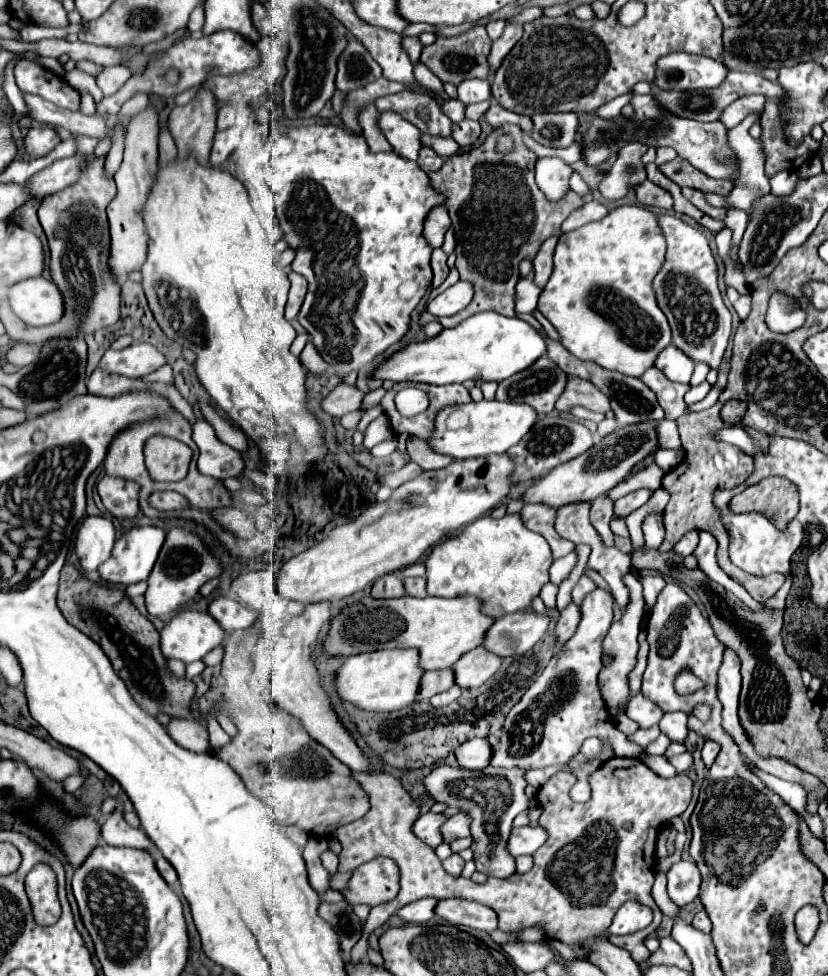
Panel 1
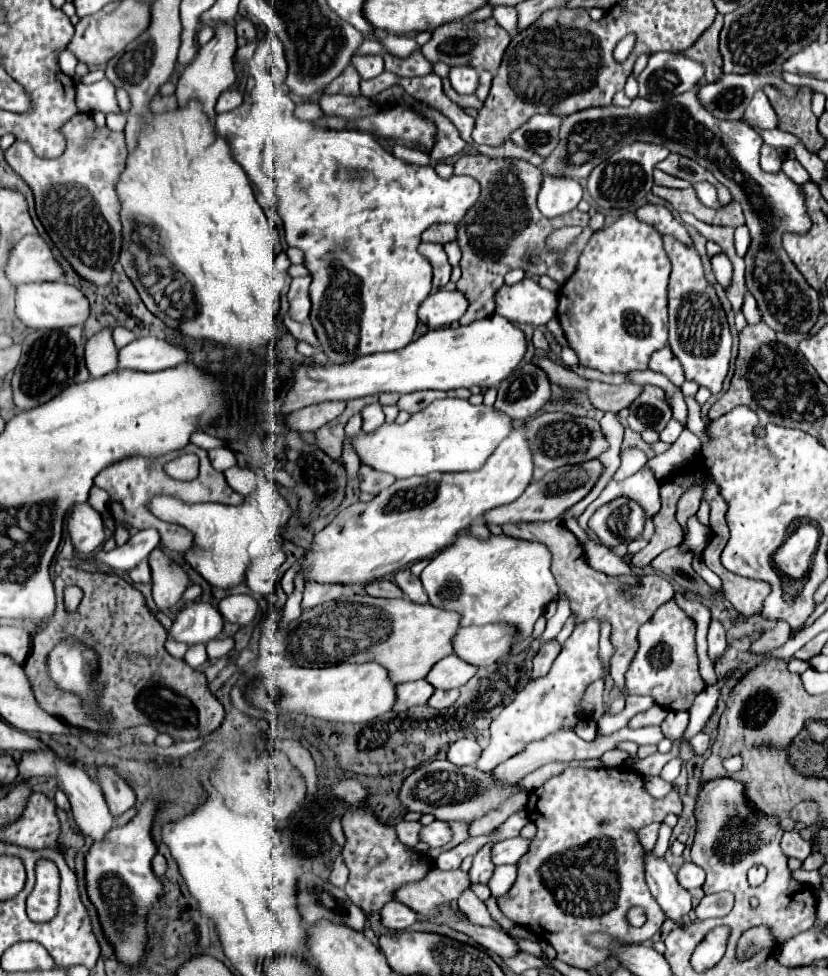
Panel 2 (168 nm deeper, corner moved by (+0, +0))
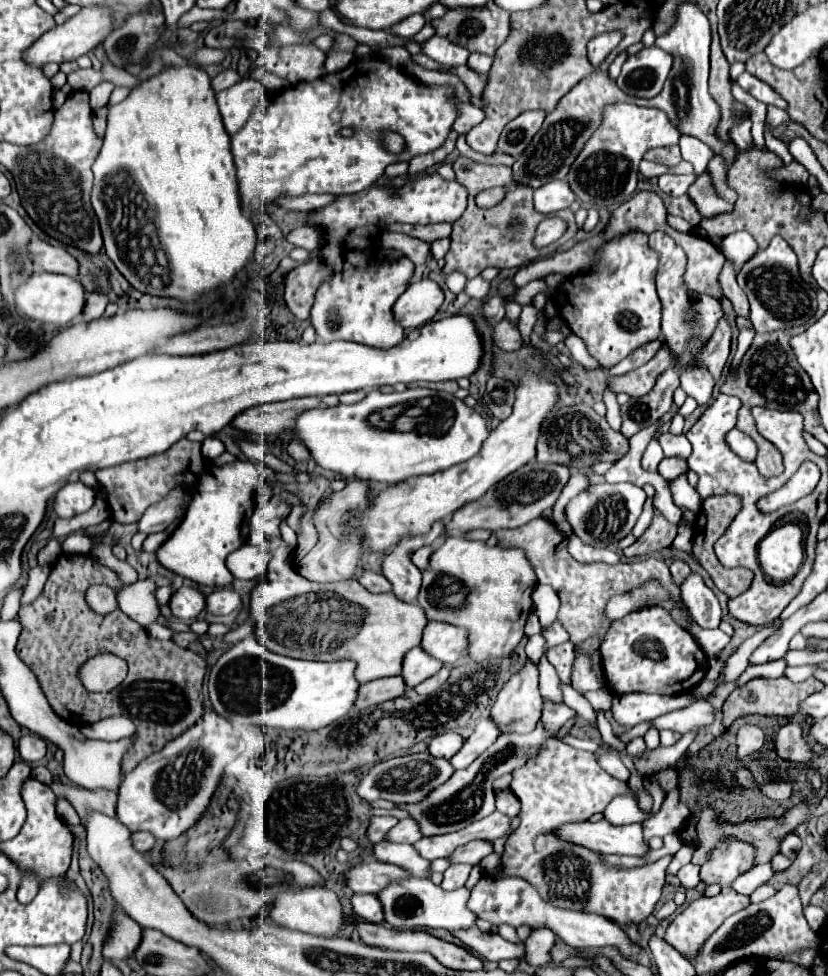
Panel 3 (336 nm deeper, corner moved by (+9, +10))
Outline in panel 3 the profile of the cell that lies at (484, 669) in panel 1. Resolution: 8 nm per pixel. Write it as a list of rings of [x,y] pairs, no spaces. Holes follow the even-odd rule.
[[[421,646],[413,648],[411,652],[407,652],[407,660],[403,664],[403,672],[401,676],[407,680],[407,686],[413,688],[419,682],[435,676],[445,664],[433,656],[429,656]]]

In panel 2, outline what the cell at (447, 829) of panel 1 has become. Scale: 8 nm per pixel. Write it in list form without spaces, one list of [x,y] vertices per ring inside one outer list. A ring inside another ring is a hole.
[[[434,820],[432,824],[424,826],[420,832],[420,842],[428,844],[430,848],[442,848],[444,844],[448,844],[452,838],[452,830],[442,822],[442,820]]]

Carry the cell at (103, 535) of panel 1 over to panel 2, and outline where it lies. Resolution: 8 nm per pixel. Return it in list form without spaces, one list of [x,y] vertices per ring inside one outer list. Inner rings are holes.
[[[76,504],[68,518],[68,532],[78,552],[94,554],[104,544],[104,524],[100,514],[88,504]]]

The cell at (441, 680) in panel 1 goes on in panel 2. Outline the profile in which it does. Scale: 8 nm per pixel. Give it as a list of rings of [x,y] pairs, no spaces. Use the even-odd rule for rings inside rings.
[[[426,680],[396,684],[396,706],[392,706],[392,710],[400,712],[400,710],[408,710],[412,706],[422,706],[428,702],[432,692],[434,692],[434,688]]]

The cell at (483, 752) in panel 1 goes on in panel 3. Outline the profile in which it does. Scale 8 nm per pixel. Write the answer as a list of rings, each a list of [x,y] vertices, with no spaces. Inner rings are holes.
[[[445,732],[429,742],[429,752],[437,758],[453,758],[463,746],[463,738],[457,732]]]

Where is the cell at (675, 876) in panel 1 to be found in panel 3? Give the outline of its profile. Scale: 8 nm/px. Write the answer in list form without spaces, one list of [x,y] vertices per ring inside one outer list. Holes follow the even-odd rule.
[[[687,864],[683,866],[679,872],[677,872],[677,878],[681,880],[681,886],[683,888],[693,888],[697,886],[701,880],[699,880],[699,866],[695,864]]]

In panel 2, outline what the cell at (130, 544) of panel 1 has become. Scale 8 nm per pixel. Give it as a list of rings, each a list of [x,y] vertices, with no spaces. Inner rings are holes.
[[[156,528],[140,530],[136,536],[132,536],[124,546],[114,548],[110,552],[100,550],[100,562],[104,562],[110,568],[116,570],[132,570],[138,562],[146,560],[148,554],[158,546],[160,534]]]

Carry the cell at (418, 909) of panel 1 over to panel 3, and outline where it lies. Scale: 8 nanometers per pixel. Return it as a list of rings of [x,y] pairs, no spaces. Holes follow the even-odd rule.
[[[355,894],[351,898],[351,904],[353,904],[353,912],[359,914],[363,920],[377,922],[377,924],[385,922],[383,904],[375,894]]]

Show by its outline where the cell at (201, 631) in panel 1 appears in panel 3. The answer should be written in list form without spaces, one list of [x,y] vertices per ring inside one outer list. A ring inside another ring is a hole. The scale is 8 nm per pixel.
[[[183,586],[171,596],[169,608],[171,608],[173,616],[177,616],[181,620],[193,620],[205,610],[205,596],[199,594],[199,590],[195,590],[195,588]]]

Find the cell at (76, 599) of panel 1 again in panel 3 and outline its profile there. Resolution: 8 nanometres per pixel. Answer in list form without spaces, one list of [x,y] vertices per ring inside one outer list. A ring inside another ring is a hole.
[[[59,556],[41,596],[31,606],[19,610],[23,632],[17,642],[17,654],[29,668],[33,668],[51,708],[63,720],[83,726],[109,716],[127,716],[135,722],[137,740],[131,746],[131,752],[127,752],[127,760],[123,760],[123,772],[127,774],[141,760],[199,722],[203,716],[201,686],[205,658],[171,640],[151,638],[141,624],[131,620],[119,608],[105,616],[93,612],[85,600],[85,592],[93,584],[109,586],[115,592],[123,588],[119,576],[91,556]],[[99,654],[115,654],[129,666],[127,678],[115,690],[105,694],[89,692],[79,678],[79,668],[91,656]]]

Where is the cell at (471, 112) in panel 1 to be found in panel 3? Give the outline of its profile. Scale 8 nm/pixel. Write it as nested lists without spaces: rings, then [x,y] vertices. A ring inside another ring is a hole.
[[[471,54],[469,56],[469,68],[475,70],[477,74],[487,74],[491,64],[493,64],[493,58],[491,56],[483,56],[483,54]]]

